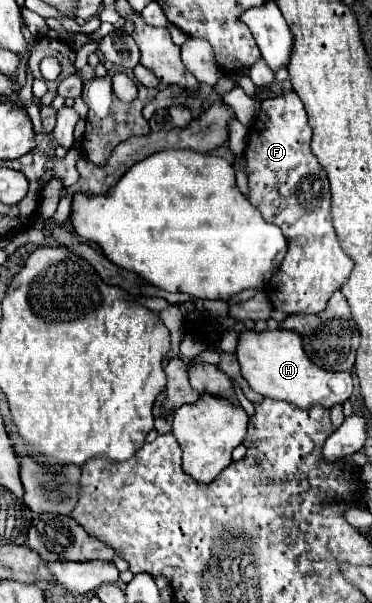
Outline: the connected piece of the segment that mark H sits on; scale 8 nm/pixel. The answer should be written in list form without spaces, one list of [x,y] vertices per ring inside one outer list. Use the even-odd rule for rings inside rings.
[[[245,329],[239,333],[239,343],[237,343],[235,355],[241,365],[241,375],[263,397],[287,401],[301,409],[309,409],[313,403],[319,403],[323,407],[333,407],[337,403],[345,403],[353,393],[351,373],[345,373],[345,371],[335,373],[335,371],[319,369],[305,355],[301,337],[297,331],[285,331],[285,329],[251,331],[251,329]]]

